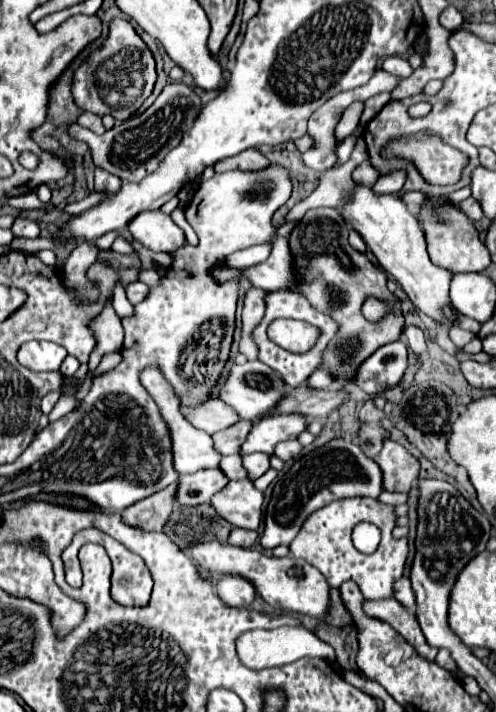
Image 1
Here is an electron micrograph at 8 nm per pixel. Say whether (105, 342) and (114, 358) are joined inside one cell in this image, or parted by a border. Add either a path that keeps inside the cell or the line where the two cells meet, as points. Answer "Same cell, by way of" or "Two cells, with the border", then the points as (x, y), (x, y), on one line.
Two cells, with the border (91, 375), (93, 374), (94, 370), (98, 368), (100, 360), (106, 354), (112, 352), (119, 352)

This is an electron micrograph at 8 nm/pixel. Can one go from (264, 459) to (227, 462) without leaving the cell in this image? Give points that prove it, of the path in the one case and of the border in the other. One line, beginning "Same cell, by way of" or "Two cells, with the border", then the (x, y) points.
Two cells, with the border (243, 457), (243, 465), (244, 468), (246, 468), (247, 470), (249, 479)

